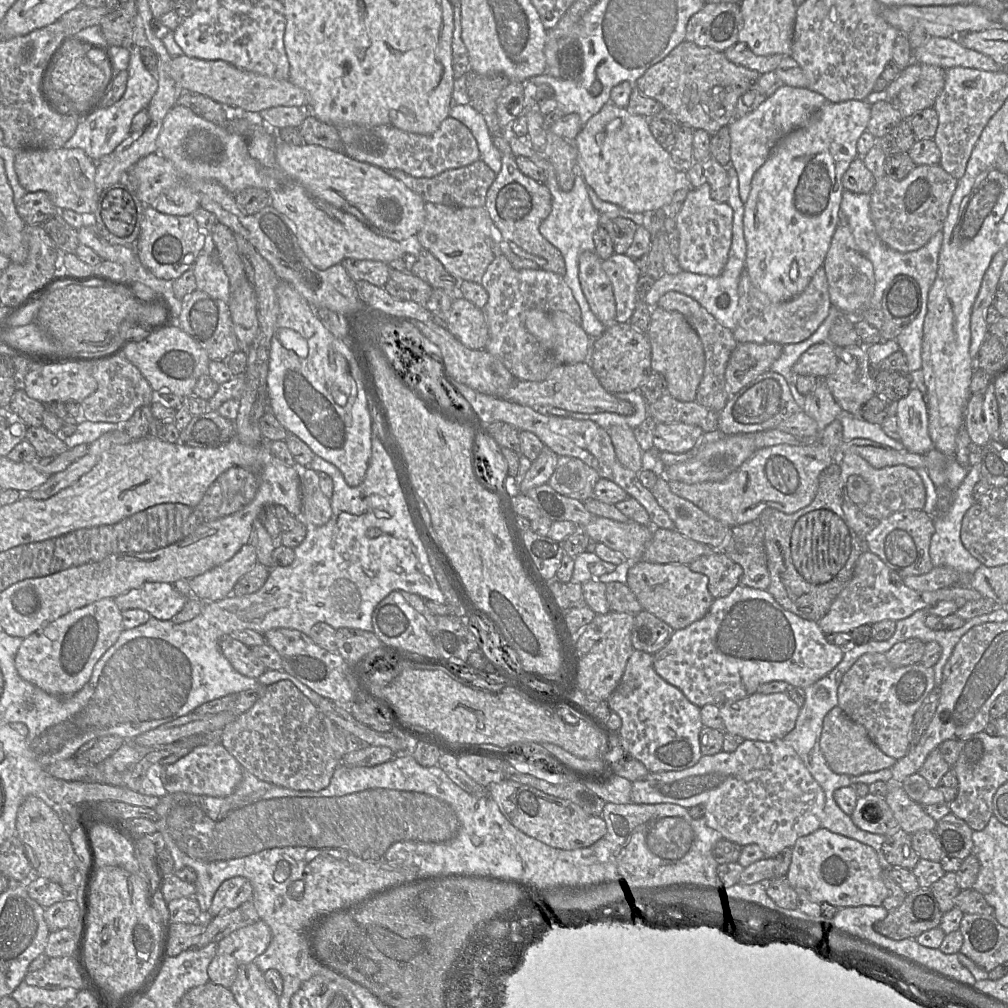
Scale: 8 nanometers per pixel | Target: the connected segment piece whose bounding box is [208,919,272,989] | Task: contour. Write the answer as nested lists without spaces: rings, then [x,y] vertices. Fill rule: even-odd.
[[[261,919],[230,933],[218,942],[216,955],[208,966],[209,980],[230,989],[238,968],[253,962],[271,940],[272,931]]]

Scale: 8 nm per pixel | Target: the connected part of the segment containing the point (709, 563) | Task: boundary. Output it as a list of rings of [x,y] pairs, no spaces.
[[[714,550],[688,564],[691,571],[707,576],[708,590],[713,599],[727,596],[740,584],[742,567],[722,550]]]

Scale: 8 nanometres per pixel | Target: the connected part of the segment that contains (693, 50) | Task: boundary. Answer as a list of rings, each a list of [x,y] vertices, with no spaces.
[[[683,41],[664,59],[648,68],[634,87],[659,102],[681,125],[705,130],[713,136],[730,124],[738,99],[754,87],[760,75],[730,62],[723,52]]]

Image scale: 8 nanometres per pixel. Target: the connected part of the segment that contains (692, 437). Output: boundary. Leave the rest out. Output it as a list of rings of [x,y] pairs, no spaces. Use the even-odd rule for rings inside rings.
[[[657,423],[653,433],[653,447],[657,452],[674,454],[692,450],[704,431],[684,423]]]

